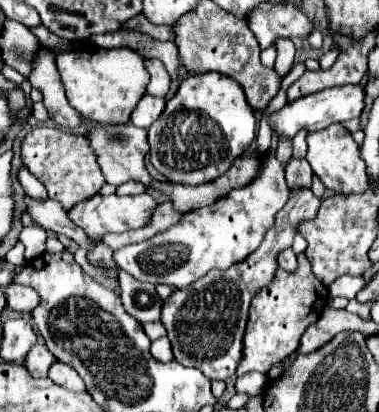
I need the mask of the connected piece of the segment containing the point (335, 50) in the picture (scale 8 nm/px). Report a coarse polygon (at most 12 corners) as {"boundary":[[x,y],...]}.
{"boundary":[[337,41],[329,53],[319,59],[321,69],[329,69],[337,61],[341,47]]}

